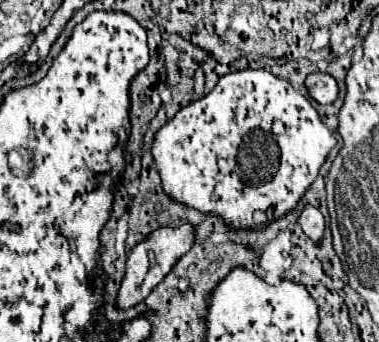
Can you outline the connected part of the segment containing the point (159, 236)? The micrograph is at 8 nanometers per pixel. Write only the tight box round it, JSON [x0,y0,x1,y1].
[117,223,195,309]

